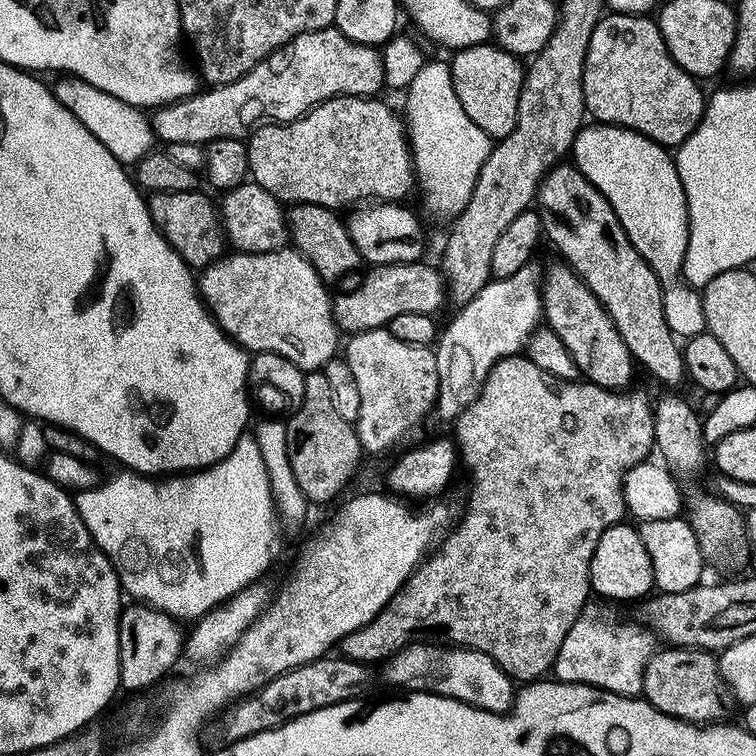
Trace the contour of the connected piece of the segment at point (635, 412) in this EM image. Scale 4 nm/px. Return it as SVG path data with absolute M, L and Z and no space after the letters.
M524 354L507 356L506 359L498 361L490 370L484 385L480 387L476 401L466 406L464 413L454 421L454 443L458 456L463 467L464 464L468 467L468 476L472 479L472 485L468 488L468 505L464 508L460 525L444 541L439 541L440 549L436 553L433 551L427 558L421 559L411 578L397 590L392 601L369 624L354 630L340 641L338 648L341 655L345 659L372 666L375 665L375 660L384 662L408 644L415 644L416 641L435 642L439 645L449 644L481 651L482 654L489 655L516 682L539 680L545 674L551 673L558 650L562 646L562 638L566 638L570 626L574 626L574 622L589 603L588 596L592 592L590 562L594 558L594 546L598 546L598 538L602 538L605 530L625 519L624 476L635 464L645 463L651 457L648 455L653 455L654 452L653 401L648 401L644 392L632 391L603 388L580 380L554 378L554 374L546 374L542 366L534 366L534 362L530 362Z

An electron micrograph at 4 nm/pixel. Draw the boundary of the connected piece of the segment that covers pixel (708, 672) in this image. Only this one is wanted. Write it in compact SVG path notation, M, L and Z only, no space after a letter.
M664 646L664 649L653 651L650 662L644 671L643 699L659 710L662 714L673 716L679 720L685 720L688 724L714 724L729 719L728 711L734 705L732 691L728 689L728 683L722 678L717 657L711 652L705 652L702 648L677 648Z

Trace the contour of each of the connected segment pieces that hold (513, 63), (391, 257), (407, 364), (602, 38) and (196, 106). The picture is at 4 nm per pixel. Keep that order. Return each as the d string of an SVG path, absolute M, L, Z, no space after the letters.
M487 42L457 51L450 60L454 94L462 102L462 110L493 141L514 130L518 118L518 94L524 85L525 69L517 57Z
M368 202L347 213L348 233L358 246L361 261L369 265L415 264L424 252L424 228L420 220L400 202Z
M387 327L354 332L347 340L342 348L342 358L354 373L358 398L362 398L354 427L360 440L372 440L363 451L378 454L394 447L427 412L435 409L438 394L436 353L431 347L401 342L388 332Z
M608 14L600 19L598 26L594 26L584 63L584 107L593 121L629 128L665 146L679 146L700 125L706 96L700 93L696 85L699 84L697 77L679 68L668 53L659 23L655 19L648 19L652 18L647 15Z
M333 26L323 28L322 30L310 30L306 34L298 34L290 42L286 42L282 47L274 49L274 51L266 57L262 62L258 62L258 66L254 66L254 70L250 70L246 74L242 74L242 78L238 78L229 84L218 84L209 87L207 90L197 91L194 96L187 96L185 100L175 100L173 104L165 104L151 113L152 131L157 141L164 140L165 145L177 144L178 142L190 142L191 144L199 144L207 146L213 140L221 140L222 138L234 138L235 140L244 140L257 126L265 122L287 122L296 120L305 112L315 108L317 104L322 104L326 100L333 100L335 96L371 96L375 97L379 88L385 87L384 80L384 58L383 55L375 47L370 45L359 44L346 38L345 34Z

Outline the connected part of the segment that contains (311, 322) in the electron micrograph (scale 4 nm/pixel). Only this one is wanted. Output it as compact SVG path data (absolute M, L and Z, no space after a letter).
M291 246L273 252L225 254L198 276L203 303L226 335L249 353L282 354L306 374L333 360L342 340L332 316L333 297L328 296L328 288L311 262Z

